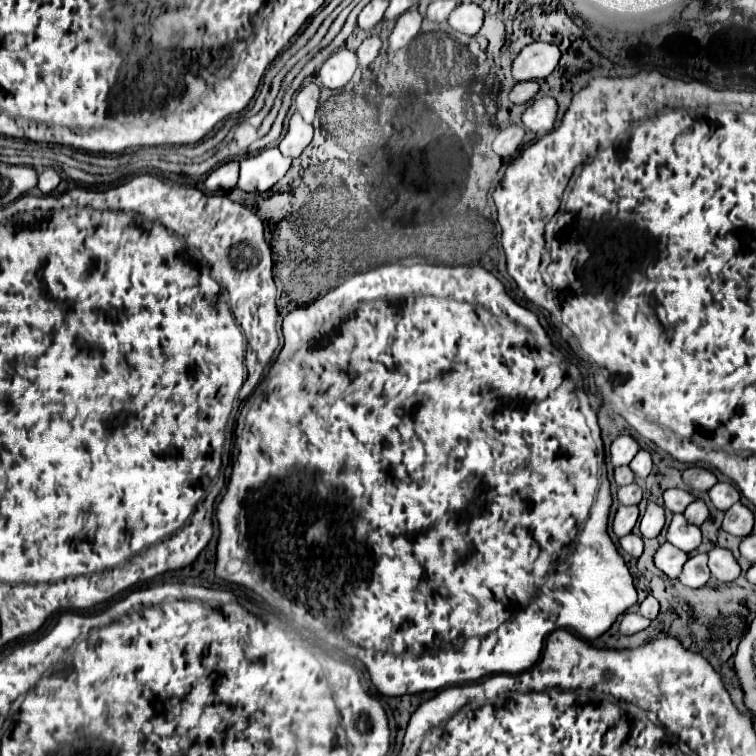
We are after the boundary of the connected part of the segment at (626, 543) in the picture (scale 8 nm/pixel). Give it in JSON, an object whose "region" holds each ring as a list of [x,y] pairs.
{"region":[[[634,533],[622,537],[622,539],[620,539],[620,545],[622,545],[622,549],[624,549],[626,553],[630,553],[630,555],[636,557],[636,559],[642,555],[642,549],[644,549],[642,537],[640,537],[640,535],[634,535]]]}

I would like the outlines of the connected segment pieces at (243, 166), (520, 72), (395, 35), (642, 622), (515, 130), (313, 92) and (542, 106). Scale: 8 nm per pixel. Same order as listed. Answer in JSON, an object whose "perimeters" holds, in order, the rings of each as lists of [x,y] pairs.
{"perimeters":[[[[264,149],[262,153],[258,153],[254,157],[246,157],[246,159],[240,161],[238,187],[242,191],[248,191],[248,193],[264,193],[264,191],[268,191],[274,183],[278,183],[286,175],[286,171],[290,169],[290,163],[292,163],[292,159],[284,157],[278,149]]],[[[530,43],[512,63],[512,75],[516,81],[544,79],[548,77],[560,61],[560,49],[554,43]]],[[[406,11],[404,15],[400,15],[390,33],[390,47],[392,49],[406,47],[418,35],[420,25],[422,25],[422,15],[418,11]]],[[[624,613],[622,623],[620,623],[620,633],[622,635],[634,635],[650,625],[650,619],[642,617],[640,613]]],[[[516,125],[506,127],[506,129],[500,131],[498,137],[494,139],[492,149],[494,149],[494,153],[498,153],[498,155],[502,155],[502,157],[512,157],[512,155],[518,151],[522,139],[524,139],[524,129],[522,129],[522,127],[516,127]]],[[[306,83],[296,95],[296,109],[308,123],[312,123],[314,119],[314,113],[318,109],[318,99],[320,99],[320,87],[316,83]]],[[[540,97],[540,99],[534,99],[526,107],[526,111],[522,115],[522,121],[538,137],[542,137],[542,135],[546,135],[546,133],[550,133],[554,129],[556,113],[558,113],[556,99],[552,99],[552,97]]]]}

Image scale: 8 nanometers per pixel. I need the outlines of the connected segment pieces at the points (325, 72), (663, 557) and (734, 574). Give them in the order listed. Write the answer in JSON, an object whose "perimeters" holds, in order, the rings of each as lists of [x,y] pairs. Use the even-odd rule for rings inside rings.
{"perimeters":[[[[338,49],[330,59],[324,61],[318,79],[324,87],[330,89],[342,89],[354,75],[358,67],[358,57],[354,51],[348,49]]],[[[664,543],[660,545],[660,549],[654,555],[654,563],[660,571],[664,571],[668,577],[676,579],[682,573],[684,563],[688,561],[688,553],[684,553],[682,549],[676,549],[672,543]]],[[[714,547],[710,551],[710,561],[708,561],[708,567],[712,571],[712,575],[718,579],[718,581],[734,581],[740,577],[742,569],[736,561],[736,557],[732,555],[730,549],[722,549],[722,547]]]]}

